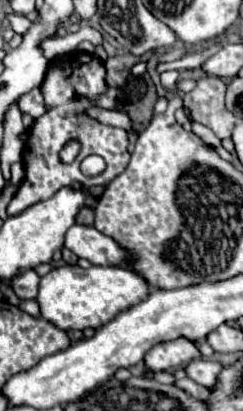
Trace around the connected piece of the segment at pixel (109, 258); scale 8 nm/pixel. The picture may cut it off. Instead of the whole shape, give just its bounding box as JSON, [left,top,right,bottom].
[65,226,125,266]

